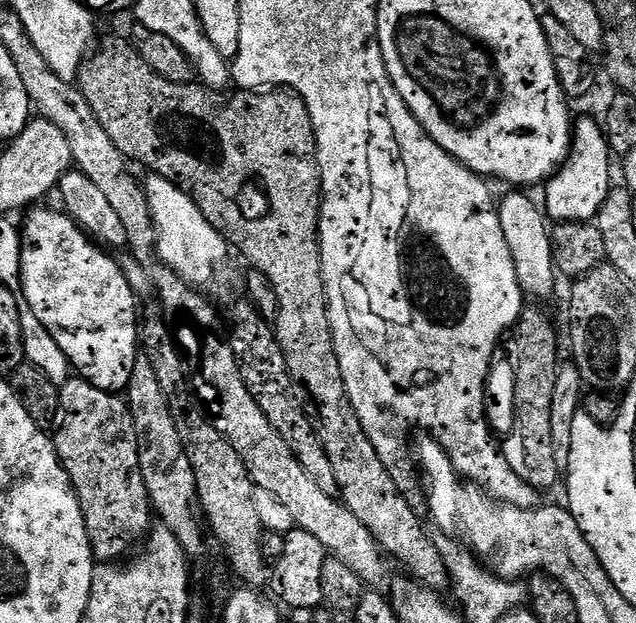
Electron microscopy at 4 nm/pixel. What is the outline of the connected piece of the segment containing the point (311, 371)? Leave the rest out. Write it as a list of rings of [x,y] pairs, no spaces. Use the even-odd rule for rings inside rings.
[[[126,37],[123,38],[107,38],[103,43],[100,41],[99,50],[98,46],[92,49],[83,59],[83,65],[79,67],[77,85],[85,96],[85,100],[89,100],[89,108],[93,108],[93,116],[97,116],[97,120],[101,120],[101,128],[105,128],[105,132],[109,132],[109,140],[113,140],[113,144],[117,144],[119,151],[128,160],[148,166],[152,175],[169,180],[177,189],[184,190],[197,204],[201,216],[205,216],[207,223],[226,240],[228,247],[235,249],[236,246],[251,261],[250,265],[254,269],[265,272],[265,276],[269,276],[273,289],[277,291],[277,304],[279,305],[279,311],[273,320],[275,335],[281,344],[281,352],[285,352],[285,364],[289,368],[291,381],[303,395],[303,407],[309,416],[309,424],[313,424],[313,432],[317,432],[317,440],[321,440],[321,448],[325,448],[325,456],[329,456],[329,464],[333,464],[333,476],[337,476],[337,488],[339,489],[338,497],[343,505],[349,508],[349,512],[353,512],[353,516],[357,516],[357,520],[361,520],[361,524],[365,524],[365,528],[369,528],[369,532],[377,540],[384,555],[393,560],[396,558],[407,569],[404,571],[422,586],[427,586],[436,592],[443,592],[443,589],[446,591],[451,585],[451,578],[447,575],[447,565],[439,552],[436,539],[433,540],[427,535],[427,530],[423,527],[418,512],[411,507],[412,499],[403,494],[401,488],[397,488],[397,480],[393,480],[393,476],[389,476],[389,468],[385,468],[385,464],[381,464],[381,456],[377,456],[377,448],[373,448],[373,440],[369,440],[369,436],[365,436],[365,428],[361,428],[361,420],[357,420],[357,412],[345,392],[345,380],[341,376],[341,364],[337,360],[337,352],[333,344],[333,332],[327,307],[327,289],[323,279],[323,265],[319,251],[319,210],[323,206],[323,181],[319,171],[319,153],[315,147],[315,129],[305,100],[299,94],[286,88],[267,88],[262,92],[236,89],[235,94],[227,94],[228,92],[213,90],[202,84],[165,80],[165,76],[153,72],[153,68],[149,68],[149,64],[145,64],[143,57],[135,51],[134,45]]]

